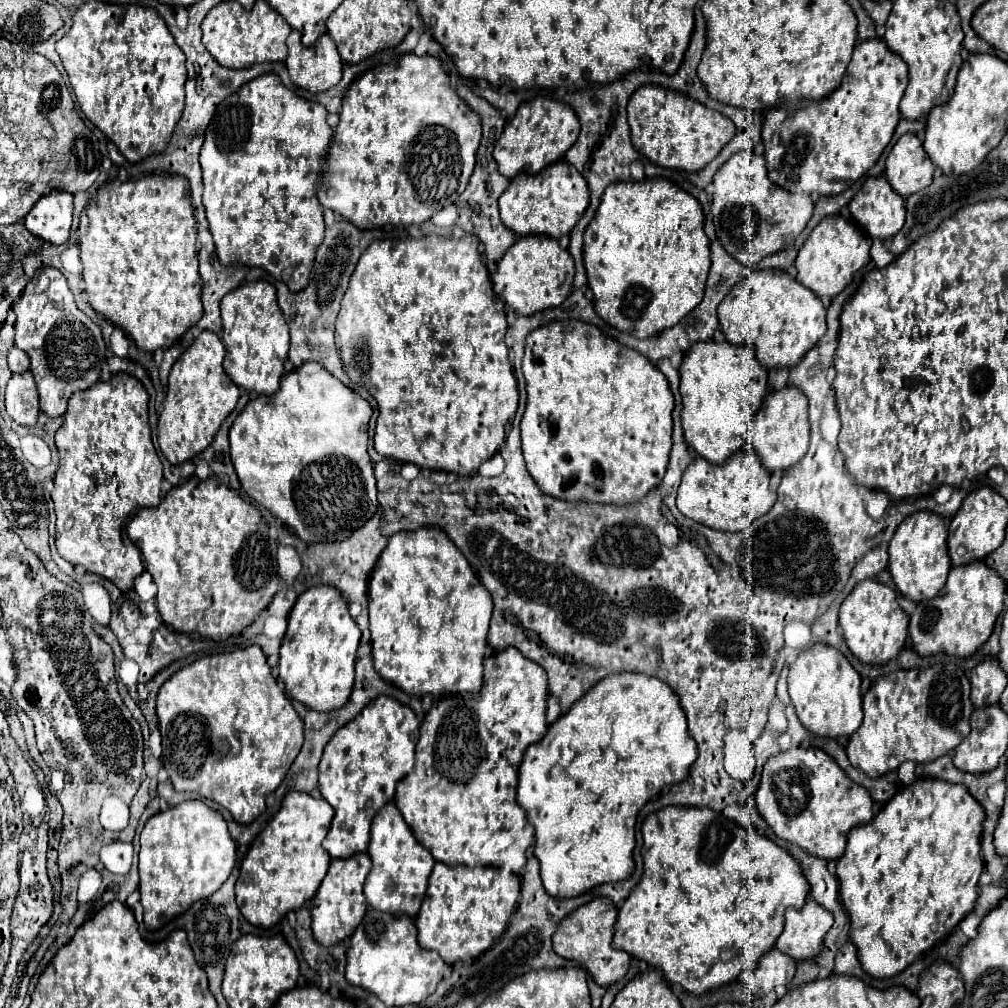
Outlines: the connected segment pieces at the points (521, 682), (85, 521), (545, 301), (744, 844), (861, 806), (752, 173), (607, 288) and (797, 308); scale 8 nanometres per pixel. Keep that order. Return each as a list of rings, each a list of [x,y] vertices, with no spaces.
[[[506,647],[484,659],[484,683],[478,695],[458,693],[434,699],[420,725],[414,773],[398,783],[394,803],[416,839],[430,849],[436,861],[468,867],[494,865],[514,873],[524,869],[526,849],[534,843],[534,825],[528,823],[526,813],[516,803],[518,765],[524,749],[546,735],[546,699],[546,671],[514,647]]]
[[[116,373],[110,381],[98,381],[86,391],[76,391],[68,399],[64,425],[56,433],[60,465],[50,493],[56,511],[56,547],[72,565],[82,565],[88,573],[110,579],[120,591],[130,591],[134,579],[144,571],[138,547],[126,537],[126,525],[140,507],[156,507],[160,503],[162,463],[150,439],[148,427],[148,393],[144,385],[128,375]]]
[[[548,235],[520,237],[506,255],[498,261],[498,269],[492,275],[494,291],[512,307],[518,315],[534,315],[538,311],[558,307],[572,289],[574,259],[560,247],[558,239]]]
[[[664,807],[660,811],[650,813],[642,823],[642,835],[644,835],[644,847],[642,847],[642,861],[644,861],[644,873],[640,883],[630,891],[624,905],[618,911],[616,929],[614,929],[614,947],[624,949],[628,955],[634,955],[642,961],[646,961],[652,967],[660,967],[664,971],[664,977],[670,983],[680,983],[686,991],[700,995],[708,989],[716,989],[720,985],[726,985],[734,981],[742,971],[752,971],[760,957],[774,947],[778,935],[784,927],[784,913],[786,909],[800,909],[806,901],[806,895],[810,891],[798,861],[782,847],[778,847],[774,841],[758,835],[754,827],[746,827],[742,823],[726,819],[722,813],[716,813],[708,807]]]
[[[796,747],[770,757],[754,797],[762,819],[780,839],[800,845],[820,859],[840,859],[848,831],[874,817],[870,793],[850,781],[838,763],[818,747]]]
[[[752,151],[734,153],[714,175],[712,221],[722,247],[744,265],[756,265],[762,257],[790,245],[812,217],[810,195],[784,191],[768,179],[766,161]]]
[[[660,177],[606,187],[598,211],[584,231],[584,265],[594,293],[594,307],[604,321],[638,339],[674,327],[702,301],[710,263],[710,241],[704,233],[700,203],[678,185]]]
[[[780,269],[754,271],[738,281],[734,289],[718,305],[718,319],[726,341],[754,347],[762,367],[794,367],[826,333],[824,303],[792,275]]]

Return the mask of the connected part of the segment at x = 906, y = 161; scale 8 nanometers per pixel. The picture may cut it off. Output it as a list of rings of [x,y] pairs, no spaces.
[[[906,133],[892,147],[884,173],[892,189],[902,197],[908,197],[932,183],[934,163],[922,149],[922,141],[916,135]]]

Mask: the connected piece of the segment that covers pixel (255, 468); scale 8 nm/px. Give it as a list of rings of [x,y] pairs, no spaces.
[[[304,363],[300,367],[296,367],[292,373],[284,375],[280,379],[280,389],[272,395],[258,395],[256,399],[252,399],[244,411],[236,417],[232,429],[230,429],[230,457],[236,469],[236,475],[242,483],[242,489],[260,505],[264,505],[274,517],[282,519],[288,527],[294,529],[294,533],[306,541],[306,543],[314,543],[314,541],[342,541],[346,539],[352,531],[356,531],[358,527],[362,527],[378,509],[378,489],[376,489],[376,479],[374,479],[374,469],[366,451],[366,441],[368,441],[368,421],[372,417],[372,407],[368,405],[366,399],[362,399],[358,393],[354,393],[352,389],[348,389],[344,383],[340,383],[334,375],[330,375],[322,365],[318,363]]]

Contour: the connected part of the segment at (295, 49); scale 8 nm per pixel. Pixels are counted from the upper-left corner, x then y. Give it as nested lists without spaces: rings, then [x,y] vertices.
[[[292,31],[288,37],[286,67],[292,83],[312,93],[334,87],[342,77],[342,57],[328,33],[324,33],[312,47],[304,47],[300,33]]]

